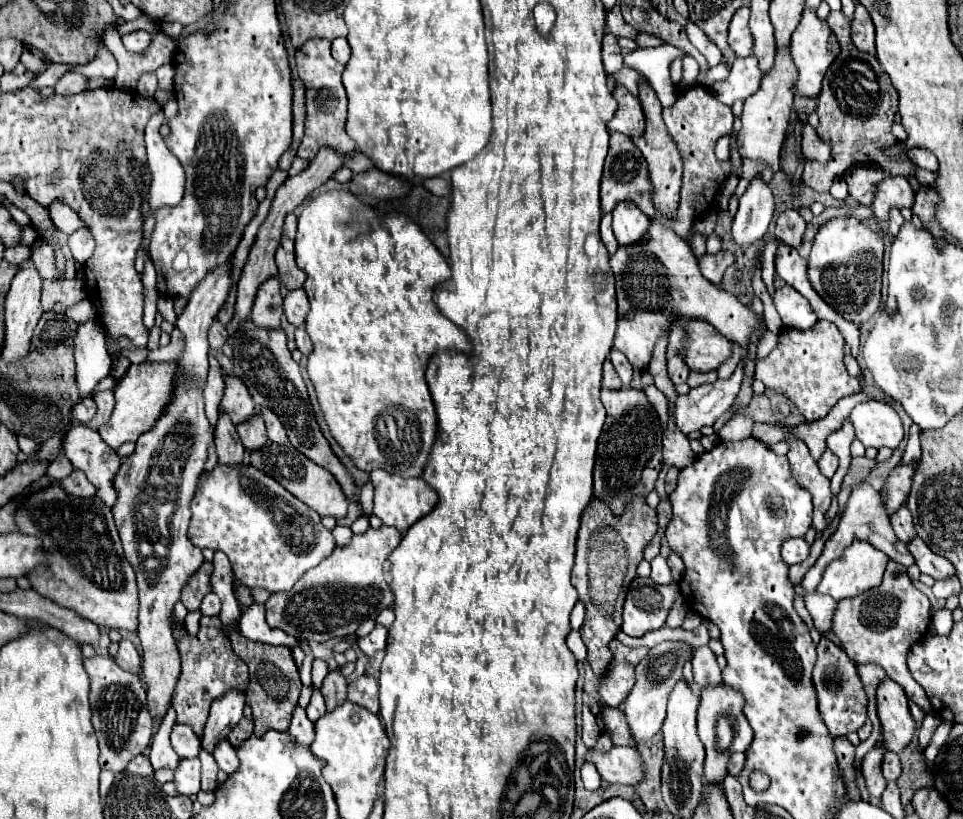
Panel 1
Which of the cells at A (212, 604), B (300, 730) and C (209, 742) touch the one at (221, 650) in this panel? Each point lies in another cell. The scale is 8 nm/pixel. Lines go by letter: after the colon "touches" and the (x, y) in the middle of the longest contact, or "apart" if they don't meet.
A: touches (210, 616)
B: apart
C: touches (214, 701)

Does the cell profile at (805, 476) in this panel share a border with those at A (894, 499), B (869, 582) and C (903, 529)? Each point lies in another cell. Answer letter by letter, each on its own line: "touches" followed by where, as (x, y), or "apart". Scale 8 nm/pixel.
A: apart
B: apart
C: apart

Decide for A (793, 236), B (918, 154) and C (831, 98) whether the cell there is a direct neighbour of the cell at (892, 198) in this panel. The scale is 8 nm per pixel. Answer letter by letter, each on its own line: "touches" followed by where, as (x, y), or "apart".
A: apart
B: apart
C: touches (895, 175)

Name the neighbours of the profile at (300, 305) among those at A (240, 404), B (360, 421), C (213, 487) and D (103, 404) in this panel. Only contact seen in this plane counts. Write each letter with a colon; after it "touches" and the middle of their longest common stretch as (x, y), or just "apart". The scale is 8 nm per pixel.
A: apart
B: touches (308, 303)
C: apart
D: apart

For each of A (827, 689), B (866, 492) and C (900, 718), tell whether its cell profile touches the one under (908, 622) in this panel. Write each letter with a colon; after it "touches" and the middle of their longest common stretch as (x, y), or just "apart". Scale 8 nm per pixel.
A: touches (849, 656)
B: touches (898, 562)
C: touches (899, 686)

